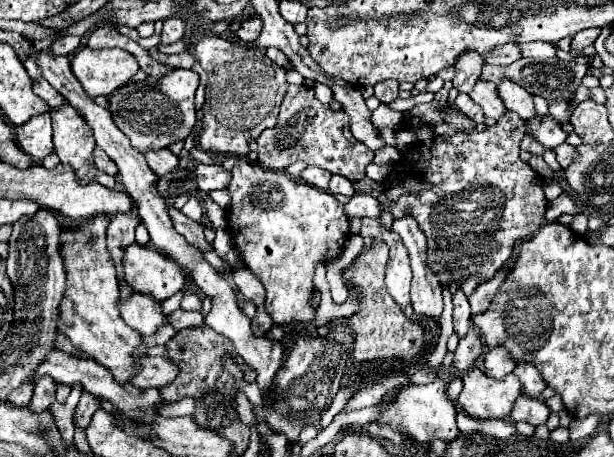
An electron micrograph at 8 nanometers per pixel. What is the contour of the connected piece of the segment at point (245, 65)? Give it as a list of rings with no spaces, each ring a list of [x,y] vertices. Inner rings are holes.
[[[205,35],[195,43],[195,59],[207,73],[203,119],[197,131],[197,145],[203,151],[247,155],[249,141],[261,131],[277,125],[279,105],[287,91],[285,69],[265,55],[261,47],[243,47],[219,35]]]

